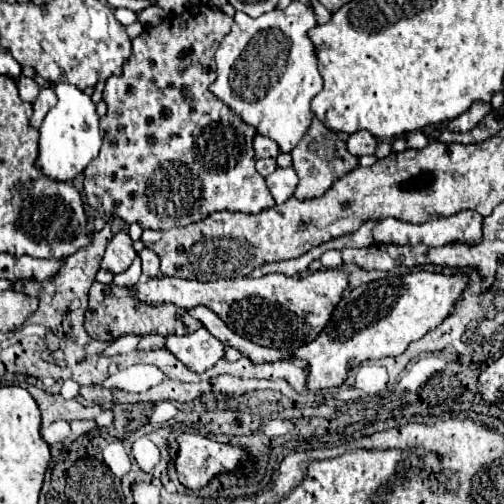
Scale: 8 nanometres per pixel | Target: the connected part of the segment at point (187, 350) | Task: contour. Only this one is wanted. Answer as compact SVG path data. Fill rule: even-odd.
M207 329L189 335L169 335L167 349L191 371L203 373L223 357L223 345Z

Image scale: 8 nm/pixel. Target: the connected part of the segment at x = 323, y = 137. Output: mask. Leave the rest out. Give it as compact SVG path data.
M315 115L311 119L309 131L305 133L305 139L301 139L297 147L293 147L291 157L293 157L293 169L297 171L299 177L299 185L295 189L297 199L311 199L323 195L333 185L335 179L343 177L345 173L357 167L357 157L347 153L345 141L335 131L329 131Z

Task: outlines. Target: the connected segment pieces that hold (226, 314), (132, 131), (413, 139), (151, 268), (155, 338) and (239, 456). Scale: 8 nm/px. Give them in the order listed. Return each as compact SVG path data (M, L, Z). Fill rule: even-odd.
M321 269L307 277L295 279L287 275L263 275L259 279L241 277L227 281L189 281L179 277L149 279L147 283L137 283L137 297L149 305L173 303L183 309L195 305L207 305L213 309L225 325L237 335L249 337L253 343L275 349L293 349L317 339L317 335L329 323L333 309L349 287L349 275L341 269Z
M195 5L191 7L191 11L183 11L181 15L175 17L167 17L163 19L159 25L155 27L147 27L137 39L133 39L133 55L129 57L129 61L123 65L123 73L117 77L109 77L105 91L103 91L103 101L107 103L107 115L101 117L99 127L101 127L101 137L103 137L103 145L101 151L97 155L97 159L93 159L93 163L89 163L89 167L83 171L85 173L85 195L87 195L87 203L103 213L113 213L117 217L121 217L127 223L141 223L143 229L173 229L173 227L185 227L189 223L197 223L203 217L207 217L213 211L241 211L241 213L259 213L263 209L269 209L275 205L263 175L257 173L255 169L255 151L253 151L253 139L257 135L255 127L249 127L245 121L237 119L237 115L233 115L233 111L229 111L229 107L225 107L225 103L221 103L211 91L209 85L217 79L217 67L215 67L215 51L221 43L221 39L229 33L229 27L233 25L233 17L225 15L223 11L213 9L211 5Z
M413 131L409 137L407 137L407 147L409 149L421 149L425 147L429 141L429 137L423 133L423 131Z
M143 249L139 253L141 261L143 261L143 279L145 277L159 277L161 271L159 271L159 259L157 259L157 253L155 251L149 251L149 249Z
M145 335L137 349L163 349L163 347L165 347L163 335Z
M181 433L177 437L177 445L179 445L179 449L177 449L177 457L175 457L175 469L177 469L179 481L187 489L199 489L199 487L207 485L217 473L235 469L239 465L239 461L249 463L249 455L241 447L217 443L217 441L211 441L199 433Z

